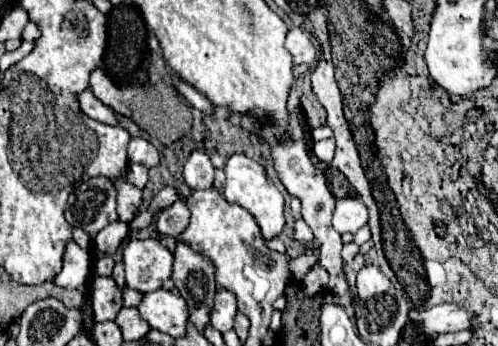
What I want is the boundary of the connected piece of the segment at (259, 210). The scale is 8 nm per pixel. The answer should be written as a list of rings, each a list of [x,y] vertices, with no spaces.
[[[233,154],[227,164],[225,164],[225,176],[227,176],[227,182],[225,182],[225,198],[229,202],[235,202],[239,206],[243,206],[245,210],[249,210],[259,228],[261,228],[261,234],[265,240],[271,240],[275,236],[281,234],[283,226],[285,226],[285,216],[283,216],[283,196],[281,192],[275,188],[275,184],[269,180],[265,168],[255,162],[253,158],[247,158],[245,154]]]

